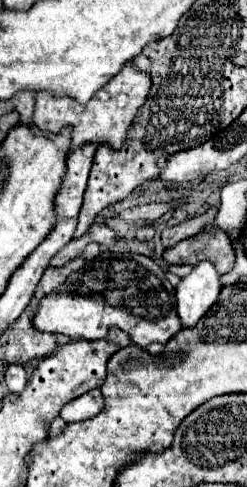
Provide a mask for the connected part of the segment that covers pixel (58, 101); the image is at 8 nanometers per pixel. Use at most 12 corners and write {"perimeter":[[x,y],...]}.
{"perimeter":[[126,62],[86,104],[36,92],[32,124],[120,148],[150,74]]}

